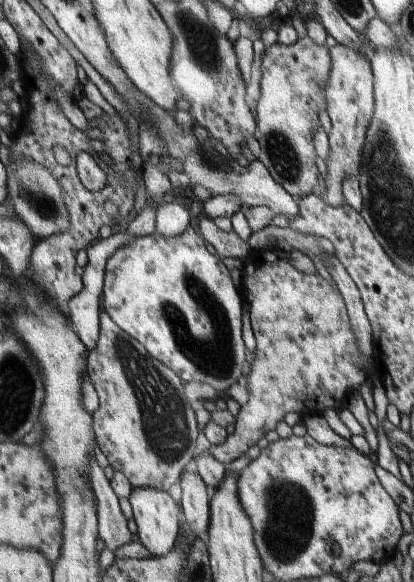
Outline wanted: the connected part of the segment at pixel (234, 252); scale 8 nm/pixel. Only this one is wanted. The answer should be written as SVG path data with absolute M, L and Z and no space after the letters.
M203 215L198 218L198 221L200 233L205 240L208 240L215 247L222 259L225 257L247 257L249 255L249 245L241 240L235 230L225 233L215 225L211 218Z

